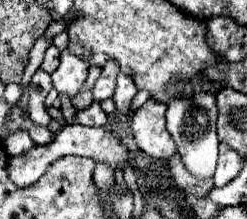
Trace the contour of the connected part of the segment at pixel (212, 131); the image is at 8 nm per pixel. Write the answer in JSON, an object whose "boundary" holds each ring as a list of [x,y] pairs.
{"boundary":[[[192,83],[194,85],[194,97],[192,99],[172,99],[168,103],[168,113],[166,113],[166,121],[168,121],[168,131],[176,143],[176,149],[180,153],[182,163],[186,165],[186,169],[196,177],[196,179],[206,179],[214,175],[214,167],[216,167],[216,159],[218,159],[218,135],[216,135],[216,117],[218,117],[218,109],[216,109],[216,97],[214,95],[206,95],[204,91],[200,91],[200,83]]]}

